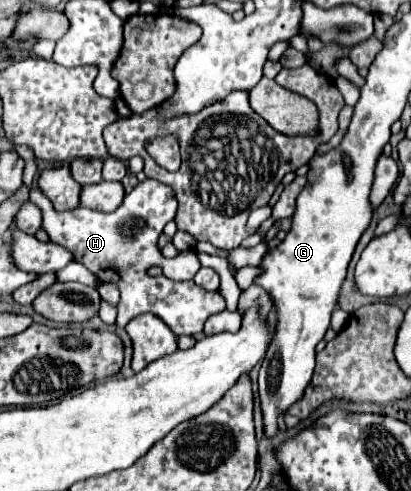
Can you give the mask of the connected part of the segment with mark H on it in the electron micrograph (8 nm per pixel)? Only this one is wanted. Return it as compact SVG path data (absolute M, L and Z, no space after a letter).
M147 179L139 183L129 195L125 195L123 203L111 213L93 211L87 207L57 213L51 201L37 187L31 187L29 201L33 201L43 211L43 229L51 241L67 247L73 255L73 261L85 265L99 283L117 285L121 291L117 313L119 327L125 327L139 313L153 313L163 319L177 337L193 337L203 335L203 323L209 315L225 309L225 301L217 291L205 291L191 279L173 281L164 275L151 276L147 273L147 269L155 265L155 255L161 255L157 239L163 233L163 227L177 213L177 199L169 185Z

